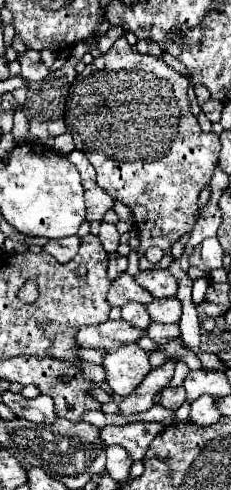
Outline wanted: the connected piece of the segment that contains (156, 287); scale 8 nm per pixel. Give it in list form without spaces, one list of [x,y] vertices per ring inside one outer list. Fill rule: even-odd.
[[[140,271],[136,277],[138,285],[142,285],[146,291],[152,293],[152,297],[164,299],[164,297],[174,297],[178,283],[170,275],[170,271]]]

